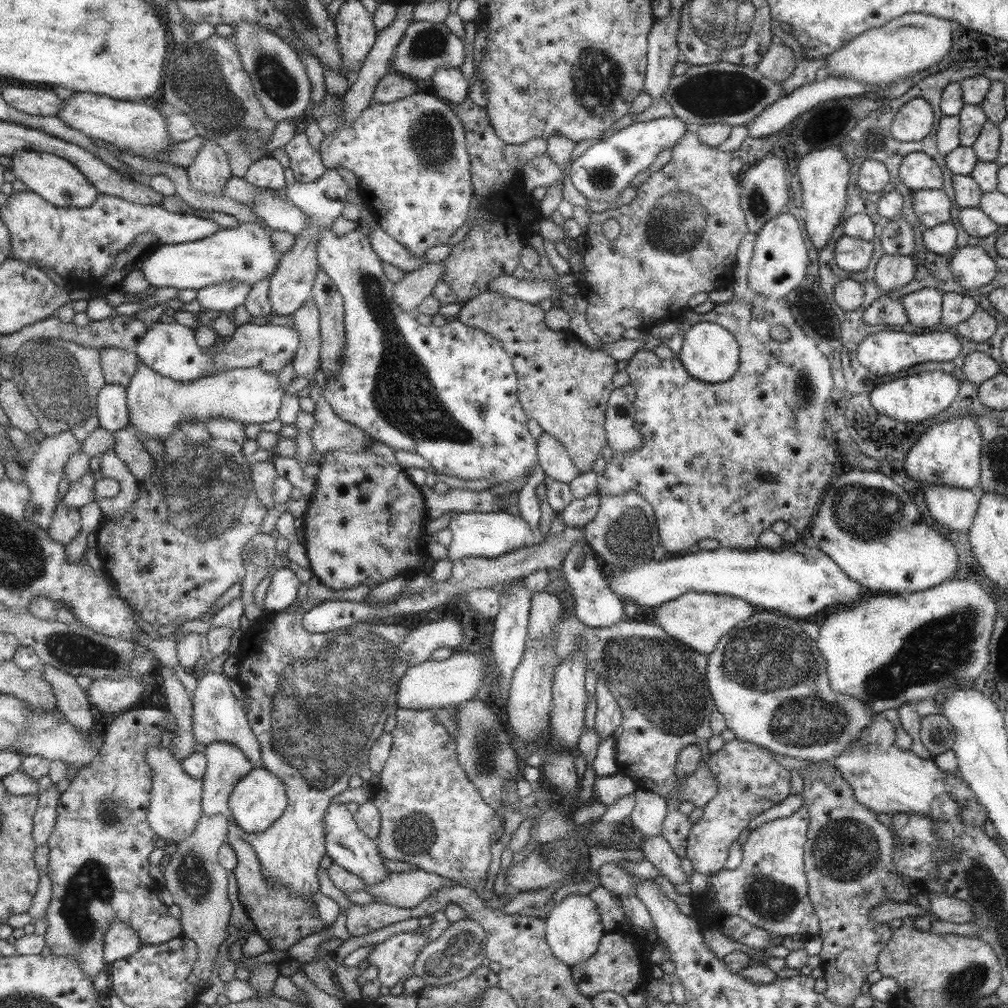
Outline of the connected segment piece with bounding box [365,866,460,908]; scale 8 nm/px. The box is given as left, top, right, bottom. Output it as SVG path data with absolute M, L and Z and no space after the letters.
M413 866L408 871L389 873L380 883L366 884L365 890L377 902L401 908L417 908L432 890L453 885L460 884Z

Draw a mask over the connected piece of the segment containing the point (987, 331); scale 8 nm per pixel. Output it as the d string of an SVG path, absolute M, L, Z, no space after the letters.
M977 307L967 320L958 322L952 328L955 335L973 343L987 341L997 331L1002 321L994 313L985 312Z

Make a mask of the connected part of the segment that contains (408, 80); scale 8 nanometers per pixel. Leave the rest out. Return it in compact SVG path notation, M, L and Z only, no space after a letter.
M389 69L389 72L378 83L375 103L391 104L402 98L413 96L419 92L419 82L414 78Z

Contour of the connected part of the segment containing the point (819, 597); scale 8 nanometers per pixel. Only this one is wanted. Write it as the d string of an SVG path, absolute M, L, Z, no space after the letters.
M807 540L784 543L778 550L751 549L740 551L719 547L701 549L681 556L665 556L631 568L602 568L608 587L617 595L642 606L658 607L686 592L704 592L746 600L765 612L789 618L807 618L829 606L855 606L863 598L861 585L850 578L831 558Z

